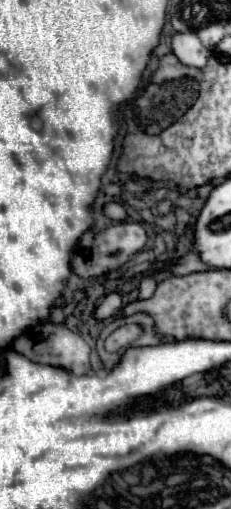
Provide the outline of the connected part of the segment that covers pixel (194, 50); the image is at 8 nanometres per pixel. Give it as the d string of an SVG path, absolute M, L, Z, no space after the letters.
M190 32L190 34L176 34L172 38L172 50L176 54L176 58L186 64L186 66L194 66L194 68L204 68L208 64L208 58L214 54L212 50L208 50L200 38Z

